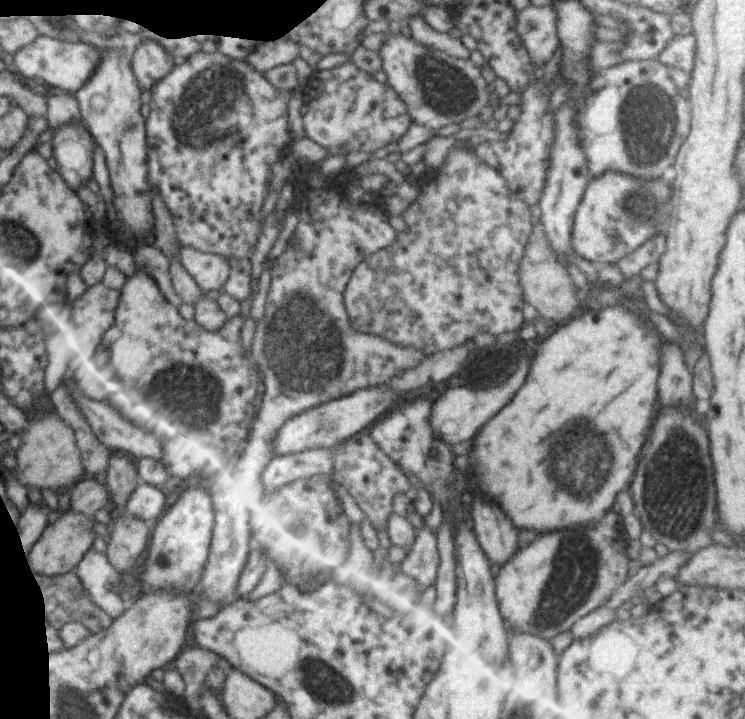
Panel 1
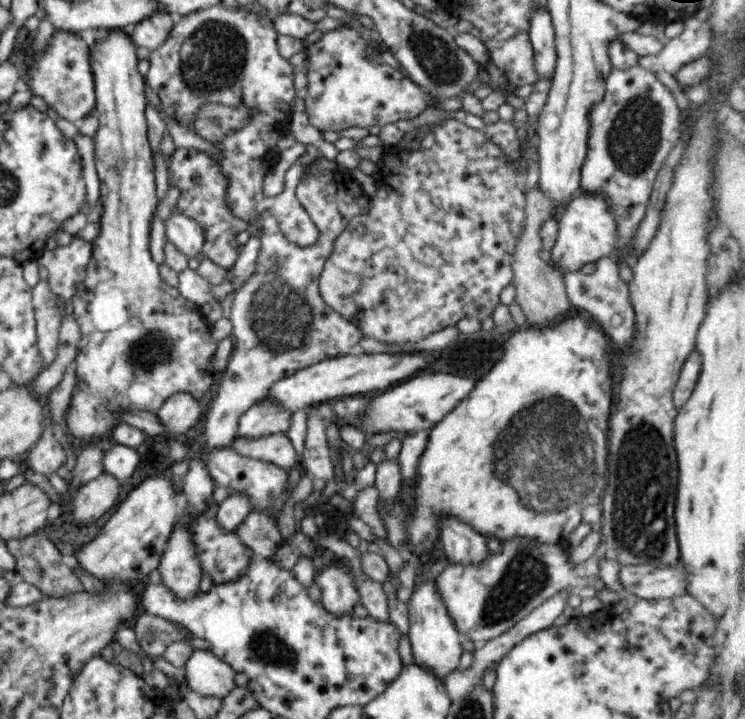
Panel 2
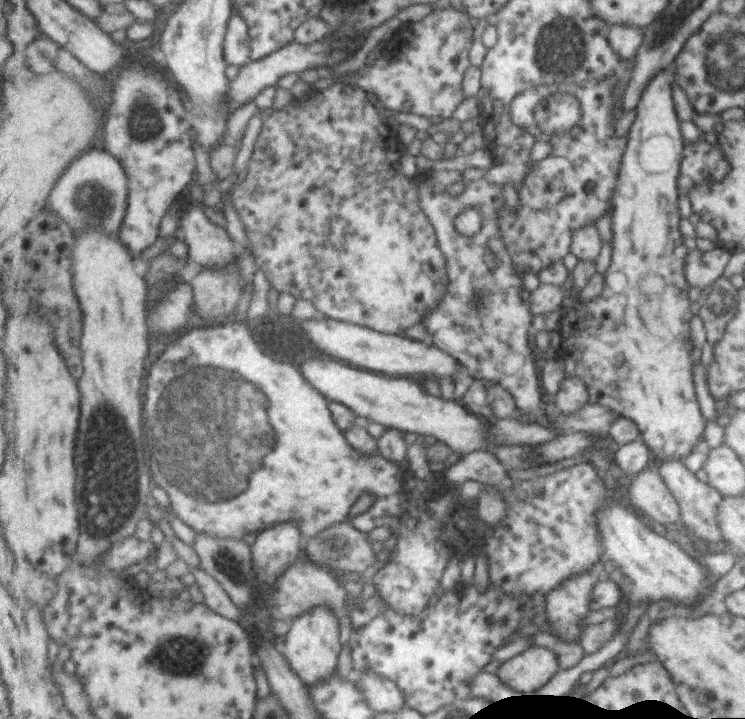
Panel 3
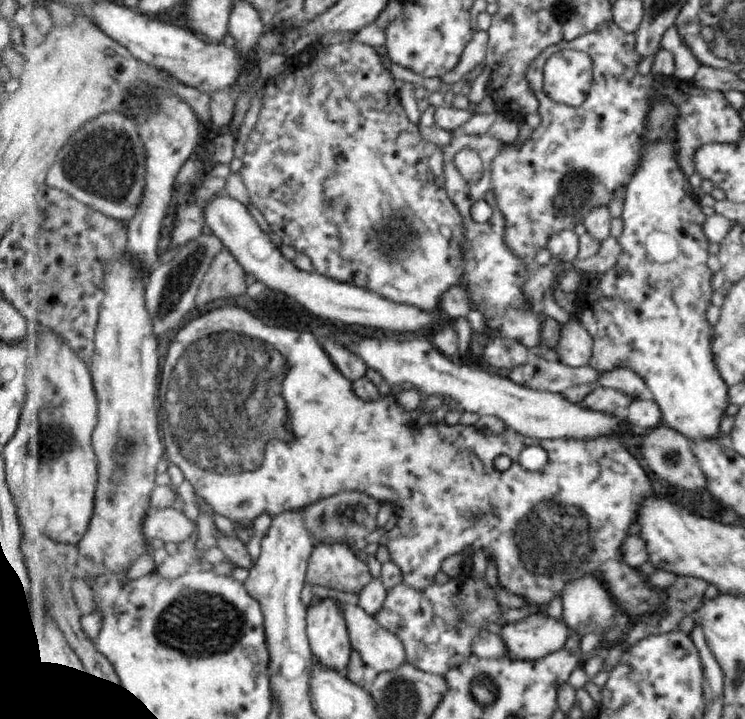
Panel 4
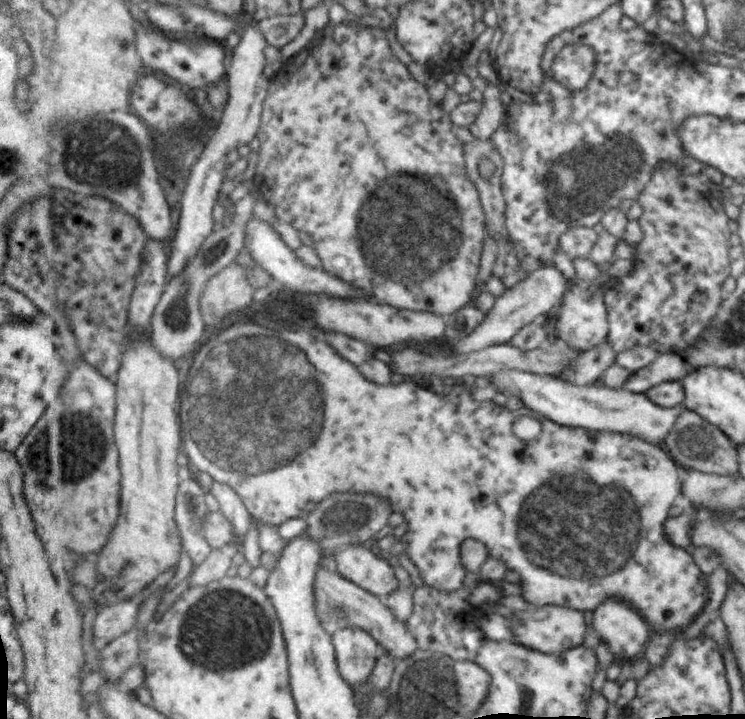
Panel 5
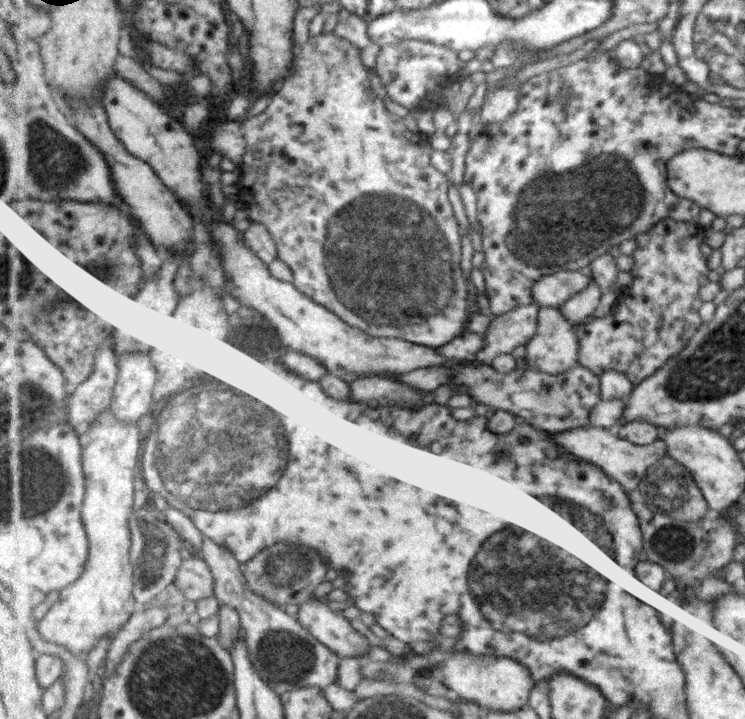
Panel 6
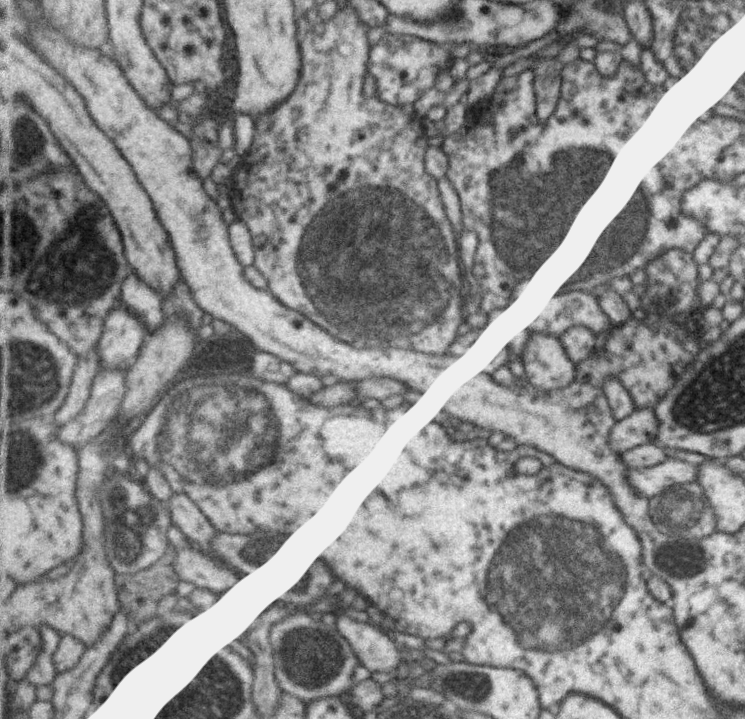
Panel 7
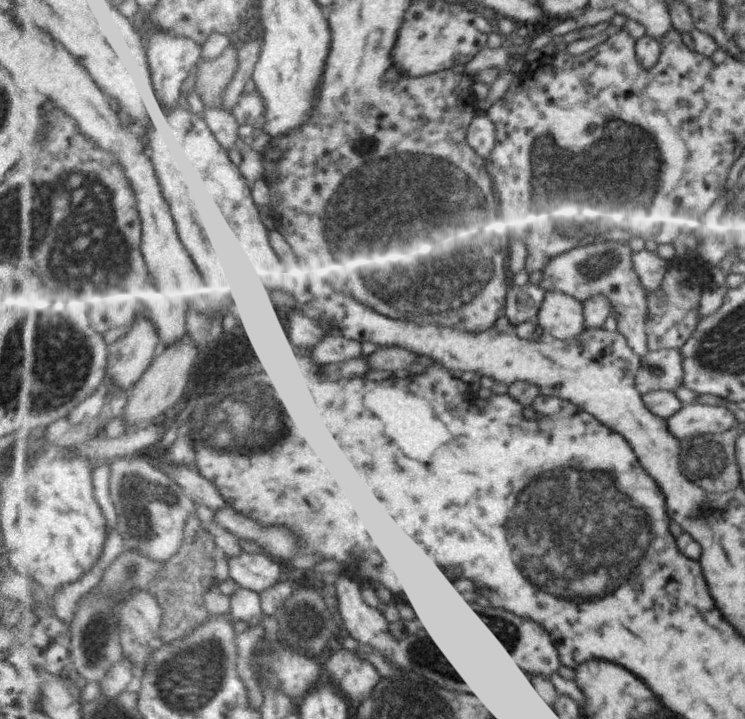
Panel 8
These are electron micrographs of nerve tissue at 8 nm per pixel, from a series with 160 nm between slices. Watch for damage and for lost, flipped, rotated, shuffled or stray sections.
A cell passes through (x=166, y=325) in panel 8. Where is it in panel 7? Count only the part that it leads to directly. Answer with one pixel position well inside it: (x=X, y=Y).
(x=148, y=305)

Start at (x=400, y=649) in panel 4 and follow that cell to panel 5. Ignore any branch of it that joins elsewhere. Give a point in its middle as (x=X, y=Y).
(x=341, y=604)

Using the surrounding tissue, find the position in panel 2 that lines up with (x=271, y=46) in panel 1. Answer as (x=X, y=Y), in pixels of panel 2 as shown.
(x=275, y=13)

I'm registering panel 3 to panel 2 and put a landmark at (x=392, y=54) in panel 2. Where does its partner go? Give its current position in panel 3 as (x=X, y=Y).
(x=388, y=39)

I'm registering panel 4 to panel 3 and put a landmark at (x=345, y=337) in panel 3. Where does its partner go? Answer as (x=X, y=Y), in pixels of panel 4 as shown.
(x=358, y=302)

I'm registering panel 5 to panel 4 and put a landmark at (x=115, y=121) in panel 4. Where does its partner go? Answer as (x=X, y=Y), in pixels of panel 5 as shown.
(x=126, y=123)

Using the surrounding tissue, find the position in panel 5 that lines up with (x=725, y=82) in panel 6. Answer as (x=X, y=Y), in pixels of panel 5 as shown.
(x=735, y=42)

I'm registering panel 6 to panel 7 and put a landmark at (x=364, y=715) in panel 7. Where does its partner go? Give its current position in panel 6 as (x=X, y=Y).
(x=344, y=710)

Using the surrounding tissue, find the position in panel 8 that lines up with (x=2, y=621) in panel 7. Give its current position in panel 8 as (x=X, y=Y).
(x=28, y=615)

